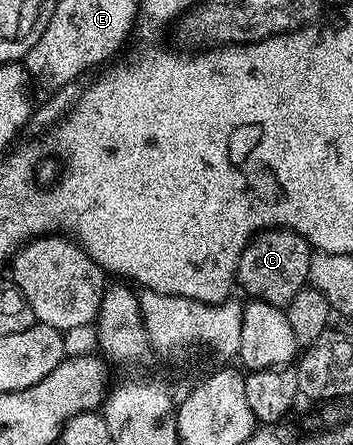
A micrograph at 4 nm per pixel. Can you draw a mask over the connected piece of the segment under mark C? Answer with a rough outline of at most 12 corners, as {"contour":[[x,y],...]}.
{"contour":[[292,229],[257,233],[238,259],[249,298],[287,307],[313,252]]}

